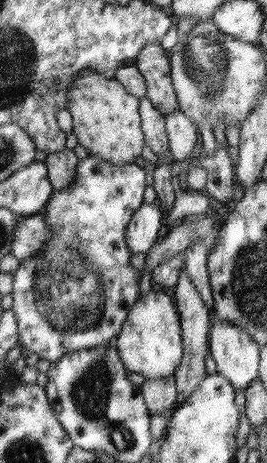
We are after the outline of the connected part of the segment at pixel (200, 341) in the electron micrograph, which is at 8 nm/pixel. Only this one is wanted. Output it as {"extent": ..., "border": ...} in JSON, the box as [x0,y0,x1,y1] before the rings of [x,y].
{"extent":[171,267,212,396],"border":[[[183,267],[180,270],[180,279],[171,289],[173,296],[176,296],[176,308],[179,309],[181,315],[181,328],[183,330],[184,356],[180,366],[177,368],[177,388],[181,388],[183,396],[189,396],[196,388],[201,380],[207,376],[205,368],[205,356],[209,354],[209,329],[212,325],[212,314],[210,308],[203,302],[200,292],[195,288],[191,277]]]}

